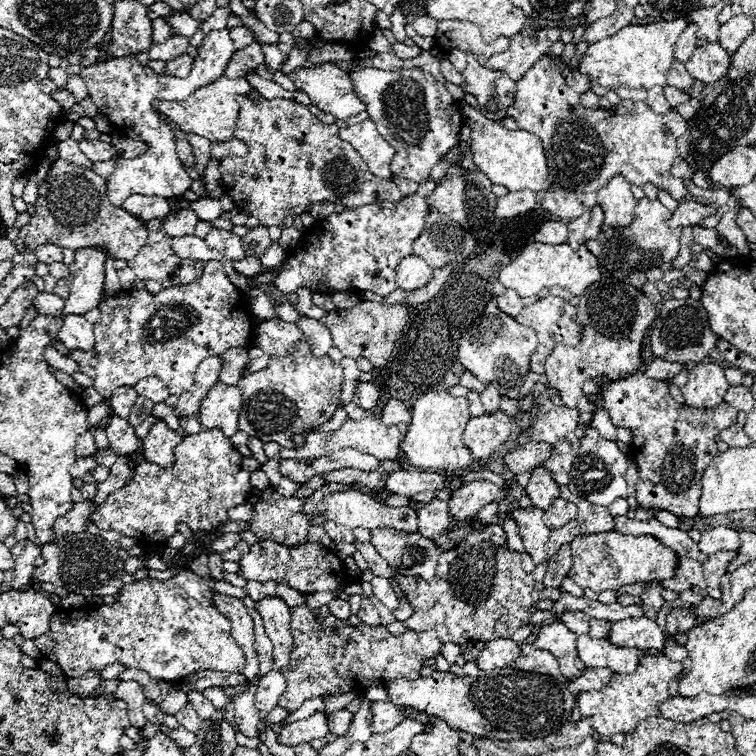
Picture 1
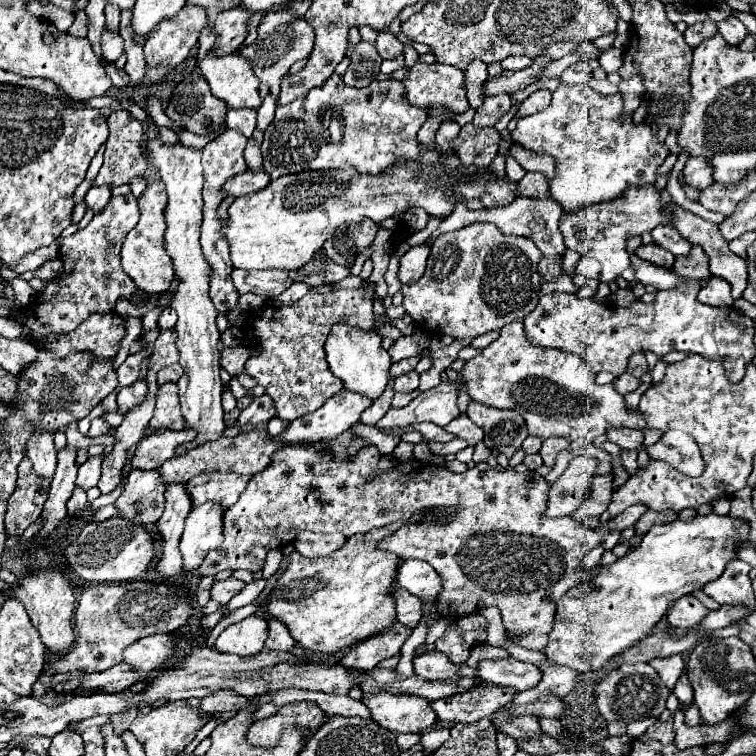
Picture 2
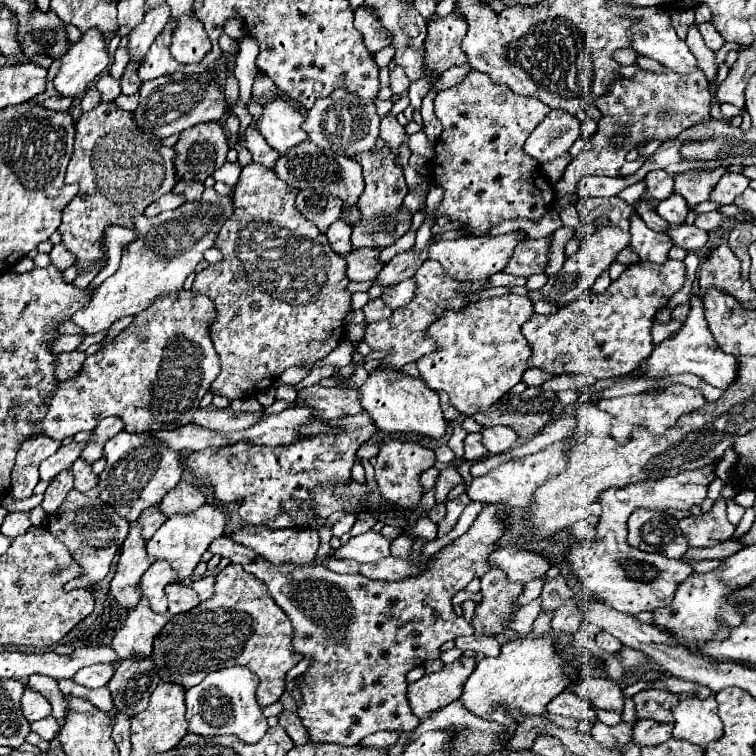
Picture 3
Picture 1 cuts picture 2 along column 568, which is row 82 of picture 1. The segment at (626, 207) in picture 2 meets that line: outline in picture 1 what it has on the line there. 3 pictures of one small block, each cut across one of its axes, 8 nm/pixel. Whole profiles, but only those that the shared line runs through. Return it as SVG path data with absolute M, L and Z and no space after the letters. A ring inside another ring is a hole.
M218 78L216 82L212 82L210 86L202 86L198 88L192 96L188 96L182 102L168 102L168 100L156 100L154 108L160 114L170 116L178 128L186 134L200 134L204 138L208 138L210 142L228 142L234 138L234 126L238 120L238 102L236 96L238 94L248 94L248 86L246 86L246 78Z

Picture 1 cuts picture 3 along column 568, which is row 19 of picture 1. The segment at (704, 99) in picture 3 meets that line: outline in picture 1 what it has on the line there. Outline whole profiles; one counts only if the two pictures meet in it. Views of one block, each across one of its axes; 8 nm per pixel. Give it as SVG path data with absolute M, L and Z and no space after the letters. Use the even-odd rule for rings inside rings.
M178 12L164 16L164 20L170 24L172 34L182 34L182 36L186 36L186 38L194 36L194 32L200 28L200 22L198 22L198 20L186 18L186 14L178 14Z

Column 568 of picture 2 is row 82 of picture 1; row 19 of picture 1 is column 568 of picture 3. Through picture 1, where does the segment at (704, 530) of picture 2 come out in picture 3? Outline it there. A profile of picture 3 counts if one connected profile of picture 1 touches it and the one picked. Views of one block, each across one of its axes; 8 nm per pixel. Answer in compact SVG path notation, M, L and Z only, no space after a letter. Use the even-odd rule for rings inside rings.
M518 638L504 644L502 652L496 658L482 658L476 664L474 672L464 684L464 694L460 696L460 700L466 710L480 718L494 720L506 726L506 734L514 736L518 728L518 718L514 718L510 712L518 710L520 714L530 716L548 714L548 702L570 682L570 678L562 672L564 664L566 662L554 652L554 642L550 638Z

